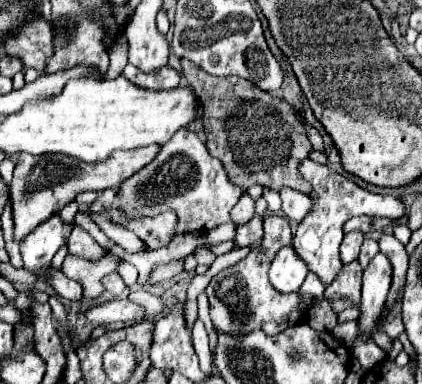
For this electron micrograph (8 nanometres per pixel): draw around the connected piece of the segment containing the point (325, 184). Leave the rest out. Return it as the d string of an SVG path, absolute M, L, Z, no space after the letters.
M310 158L300 160L298 170L300 170L302 178L312 184L314 198L312 198L310 214L306 214L306 218L298 224L292 246L298 252L298 256L308 264L310 272L318 274L324 284L330 284L342 268L338 248L340 248L342 238L344 238L344 234L342 234L344 222L352 216L362 216L362 214L364 216L384 216L384 218L390 218L390 220L398 220L406 214L406 206L396 196L382 196L382 194L366 192L364 188L360 188L352 180L344 178L342 174L338 174L338 172L330 170L328 166L318 164Z

